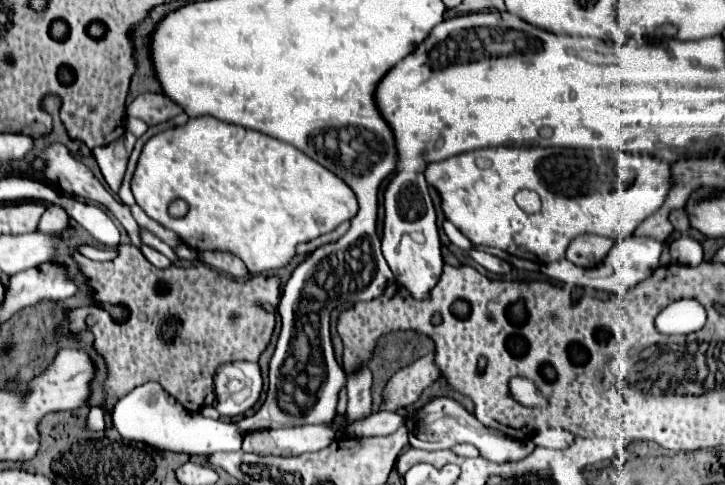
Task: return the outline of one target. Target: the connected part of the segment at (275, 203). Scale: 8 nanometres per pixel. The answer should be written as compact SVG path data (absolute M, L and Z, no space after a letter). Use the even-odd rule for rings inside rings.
M194 117L188 119L186 125L170 127L152 137L138 159L132 177L132 193L136 203L152 219L178 233L194 251L230 251L246 263L252 275L284 267L294 257L298 243L330 233L342 221L350 221L358 211L352 189L332 171L304 157L300 149L266 137L260 131L224 123L214 117ZM174 199L184 199L190 205L186 217L172 219L168 215L168 205Z

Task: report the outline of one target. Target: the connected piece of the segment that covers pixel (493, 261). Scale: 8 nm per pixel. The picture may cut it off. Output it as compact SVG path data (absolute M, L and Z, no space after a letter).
M470 251L472 259L482 265L486 271L494 273L494 275L508 275L512 271L512 265L508 265L506 261L490 255L490 253L482 253L482 251Z

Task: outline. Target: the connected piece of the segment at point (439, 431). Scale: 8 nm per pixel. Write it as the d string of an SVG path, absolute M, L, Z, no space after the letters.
M452 397L430 399L422 409L418 409L416 417L406 421L406 429L410 433L410 445L416 449L434 451L434 449L450 449L458 443L472 443L480 449L482 457L486 457L494 463L520 461L526 455L530 455L536 447L530 439L512 439L498 429L486 429L484 425L480 425L480 421L476 421L476 417L472 413L466 411L466 407L462 403L458 403Z

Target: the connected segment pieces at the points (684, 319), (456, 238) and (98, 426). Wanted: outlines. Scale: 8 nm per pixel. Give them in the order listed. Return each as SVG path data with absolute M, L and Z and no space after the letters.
M696 301L696 313L662 313L656 317L656 327L664 335L680 335L692 333L704 327L706 309Z
M444 221L444 233L448 235L450 243L454 243L456 247L460 247L460 249L470 249L472 247L472 243L450 221Z
M91 407L87 417L87 428L92 431L101 431L105 429L105 420L103 411L99 407Z

